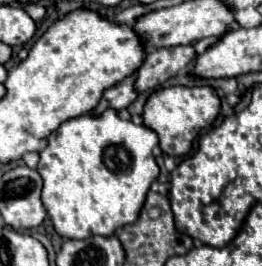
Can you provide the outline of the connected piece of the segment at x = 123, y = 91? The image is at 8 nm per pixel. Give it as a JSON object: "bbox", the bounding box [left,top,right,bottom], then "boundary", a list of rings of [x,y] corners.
{"bbox":[92,75,138,115],"boundary":[[[136,75],[124,79],[122,83],[114,85],[112,89],[108,89],[108,91],[102,95],[102,101],[98,103],[98,107],[92,111],[92,115],[104,113],[104,109],[116,109],[116,111],[122,111],[122,109],[126,109],[130,103],[134,103],[136,97],[138,97],[136,91],[134,91],[134,87],[132,87],[134,77],[136,77]]]}

